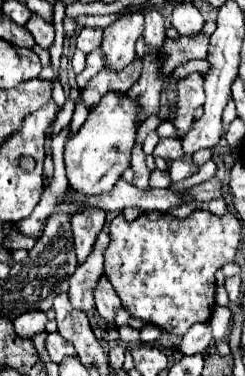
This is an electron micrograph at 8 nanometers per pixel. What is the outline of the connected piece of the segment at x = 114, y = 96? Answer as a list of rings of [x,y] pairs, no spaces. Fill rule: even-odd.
[[[109,92],[99,106],[91,110],[91,116],[65,144],[65,168],[69,188],[79,194],[103,194],[115,186],[123,170],[129,168],[131,148],[137,132],[137,104],[127,94]]]

